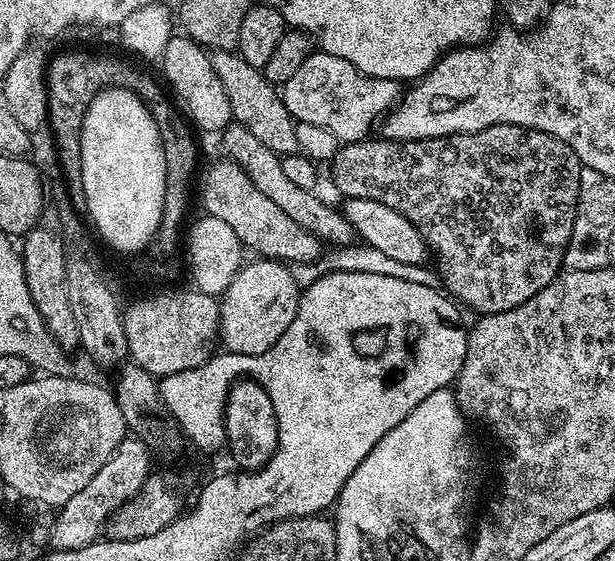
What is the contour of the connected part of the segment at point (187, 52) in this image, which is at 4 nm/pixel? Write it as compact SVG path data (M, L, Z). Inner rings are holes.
M173 34L158 64L164 67L164 76L168 79L166 84L175 103L197 129L200 127L204 132L220 134L233 123L230 98L226 98L226 90L222 90L218 74L214 74L211 55L200 44L195 44L183 34Z

